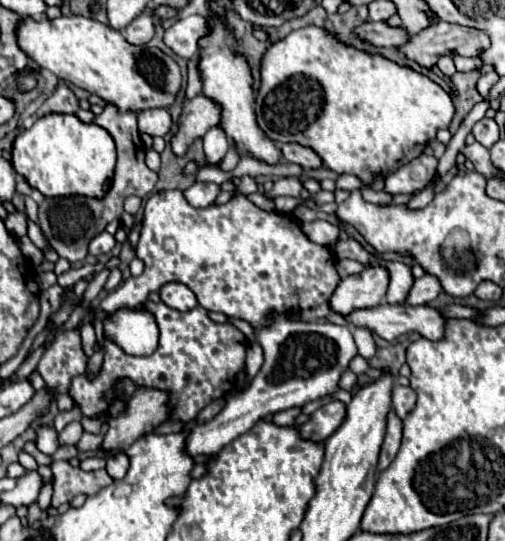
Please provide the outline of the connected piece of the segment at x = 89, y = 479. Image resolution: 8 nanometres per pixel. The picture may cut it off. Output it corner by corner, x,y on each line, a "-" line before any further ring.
66,460
55,461
51,465
51,470
54,476
51,506
56,509
70,502
70,493
85,493
87,497
91,497
93,493
99,493
105,485
113,483
105,469
85,473
77,467
71,467

